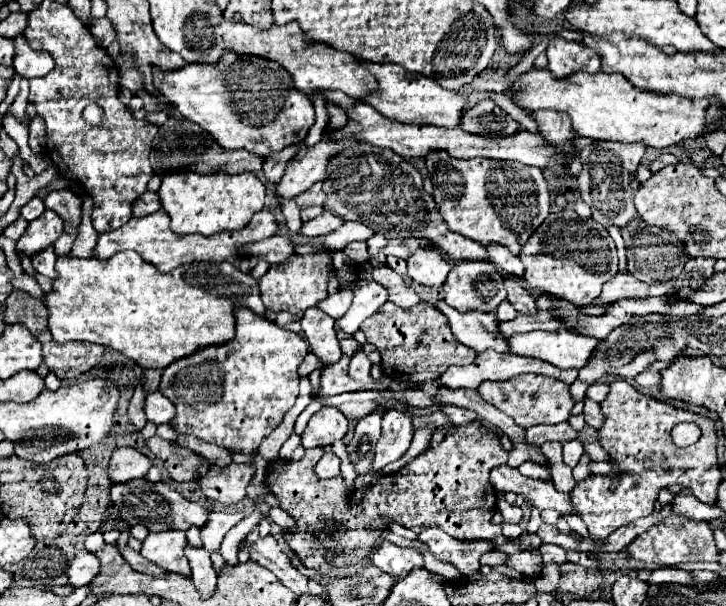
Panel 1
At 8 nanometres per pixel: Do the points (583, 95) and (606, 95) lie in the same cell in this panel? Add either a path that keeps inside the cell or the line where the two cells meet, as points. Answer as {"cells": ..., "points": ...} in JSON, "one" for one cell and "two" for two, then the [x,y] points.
{"cells":"one","points":[[595,102]]}

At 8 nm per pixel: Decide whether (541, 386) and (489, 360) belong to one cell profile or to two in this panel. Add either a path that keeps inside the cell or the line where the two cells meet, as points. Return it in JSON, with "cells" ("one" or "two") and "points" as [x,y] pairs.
{"cells":"two","points":[[478,389],[483,382],[510,380],[516,375],[526,373],[542,374],[543,376],[559,379],[561,382],[570,385]]}

